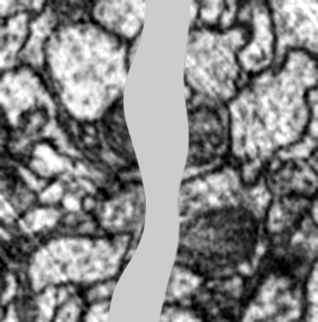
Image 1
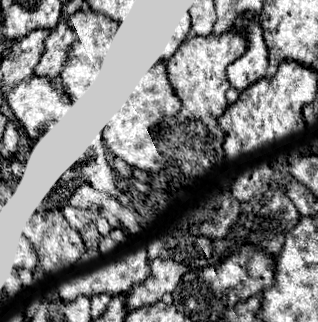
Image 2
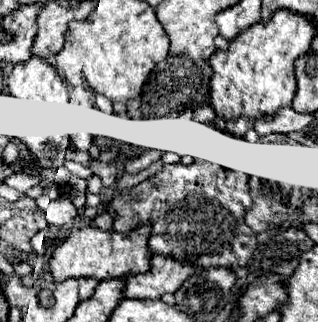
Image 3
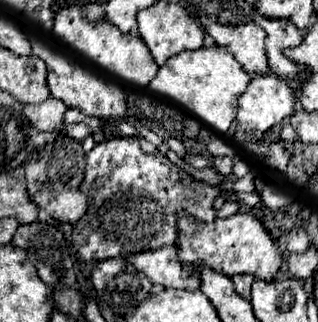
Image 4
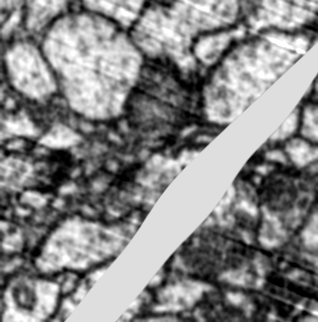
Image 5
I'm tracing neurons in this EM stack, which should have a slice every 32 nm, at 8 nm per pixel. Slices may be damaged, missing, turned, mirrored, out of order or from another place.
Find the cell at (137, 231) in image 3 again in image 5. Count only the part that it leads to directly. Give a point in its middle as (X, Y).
(81, 242)

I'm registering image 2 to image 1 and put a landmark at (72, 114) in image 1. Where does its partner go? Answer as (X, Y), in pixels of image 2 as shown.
(120, 153)

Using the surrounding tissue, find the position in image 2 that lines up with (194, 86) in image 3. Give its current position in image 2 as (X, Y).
(210, 151)

